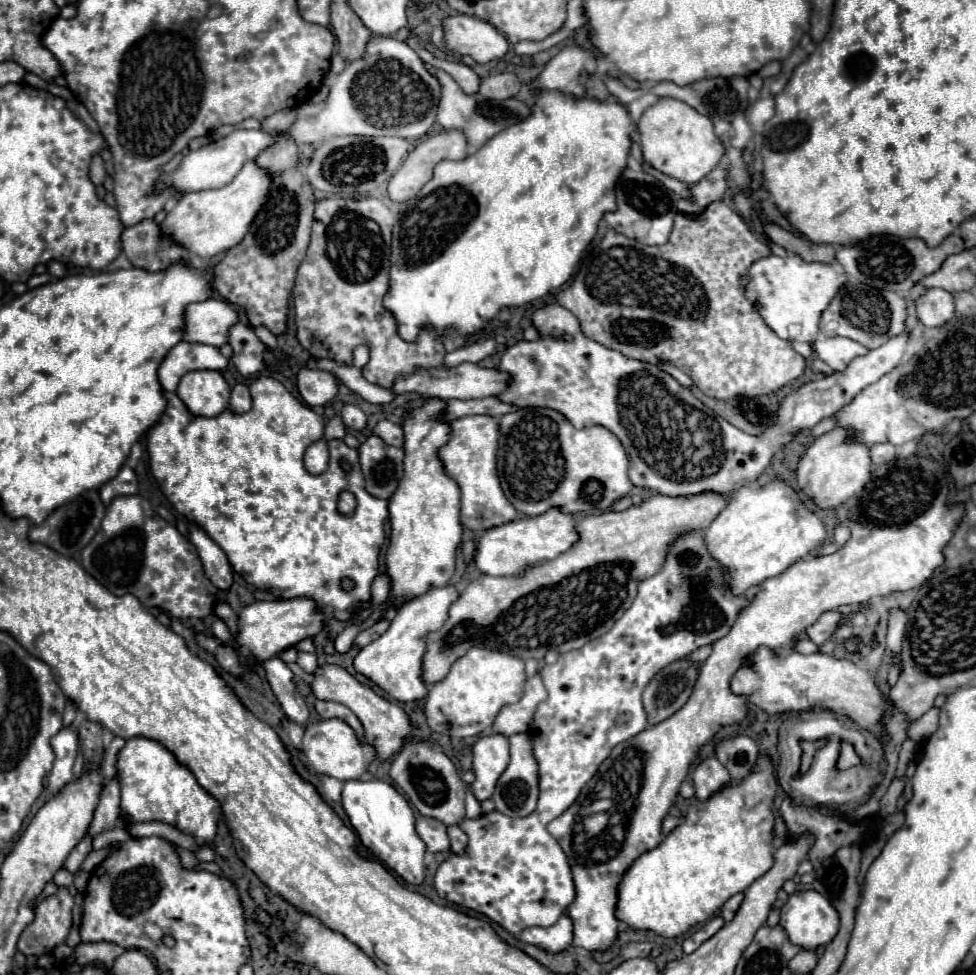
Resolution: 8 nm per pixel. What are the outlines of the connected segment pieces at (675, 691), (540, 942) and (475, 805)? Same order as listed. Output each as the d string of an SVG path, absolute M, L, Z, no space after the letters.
M680 658L662 668L642 694L648 724L654 726L678 712L690 698L698 678L698 664Z
M564 912L556 924L548 926L548 928L526 928L518 940L540 946L548 952L560 952L566 950L572 944L572 922L570 916Z
M469 788L466 790L465 810L466 816L469 819L477 818L482 815L480 802L475 798Z

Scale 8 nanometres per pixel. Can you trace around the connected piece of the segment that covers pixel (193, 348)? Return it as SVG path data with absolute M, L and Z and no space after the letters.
M180 342L164 358L158 370L158 376L160 376L162 388L166 392L174 392L184 374L192 370L218 370L220 372L226 366L228 366L228 360L220 354L216 346Z

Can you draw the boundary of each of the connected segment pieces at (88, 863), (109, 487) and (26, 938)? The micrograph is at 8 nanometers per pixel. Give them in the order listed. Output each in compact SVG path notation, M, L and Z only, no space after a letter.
M102 848L102 850L92 850L88 856L86 856L86 860L84 860L84 864L82 864L82 868L86 870L86 872L92 872L104 858L108 856L108 848Z
M122 466L122 470L116 474L116 478L112 478L110 482L106 482L106 486L100 488L100 496L102 496L104 504L110 504L110 500L116 496L136 494L136 492L138 492L138 480L130 466Z
M60 886L56 894L36 902L34 920L20 934L18 950L24 956L42 956L66 940L72 926L74 898L68 888Z

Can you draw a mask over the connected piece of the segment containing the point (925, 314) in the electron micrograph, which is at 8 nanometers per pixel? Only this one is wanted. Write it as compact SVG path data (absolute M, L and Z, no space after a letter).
M930 288L916 304L918 318L924 326L942 326L954 318L954 296L946 290Z

